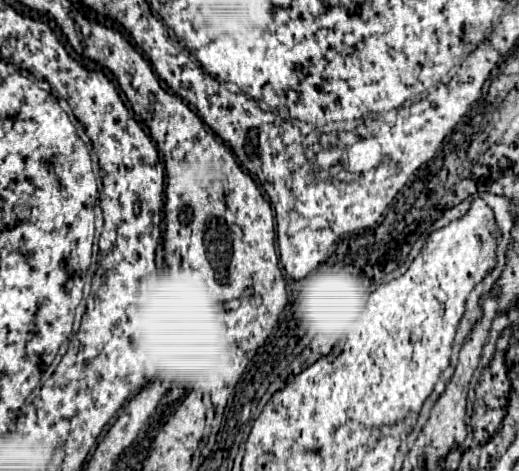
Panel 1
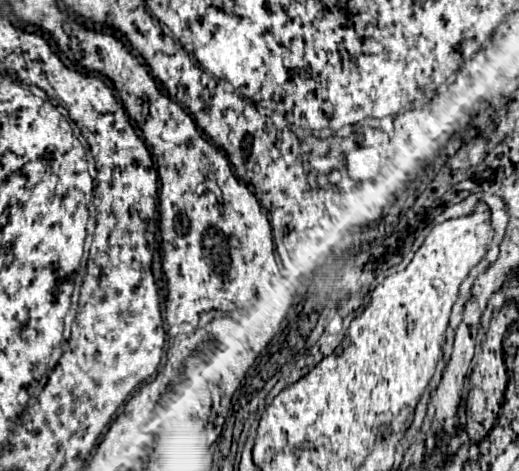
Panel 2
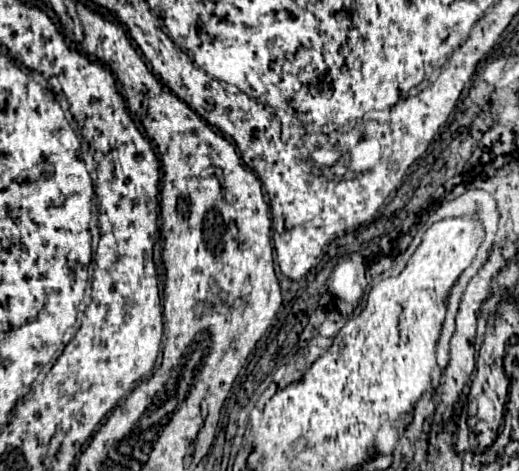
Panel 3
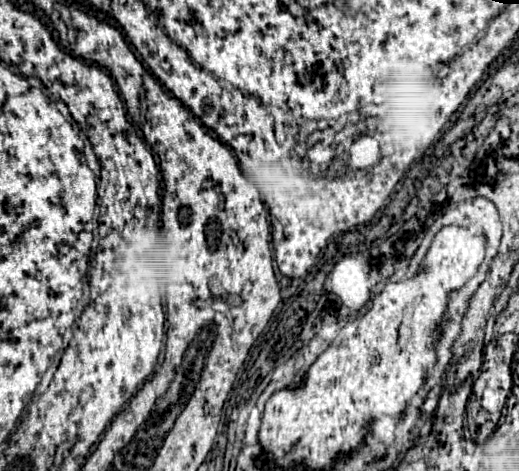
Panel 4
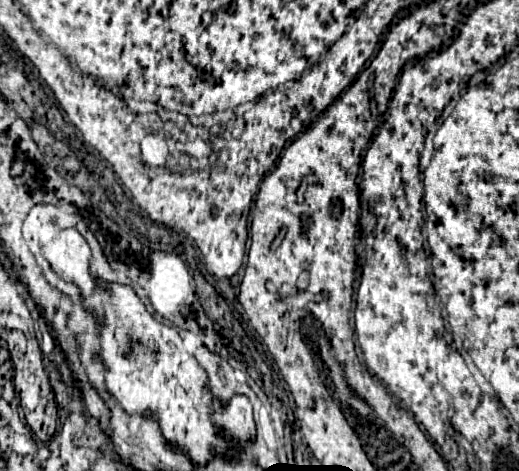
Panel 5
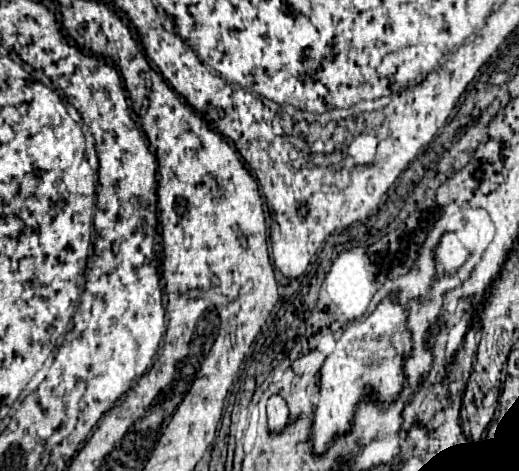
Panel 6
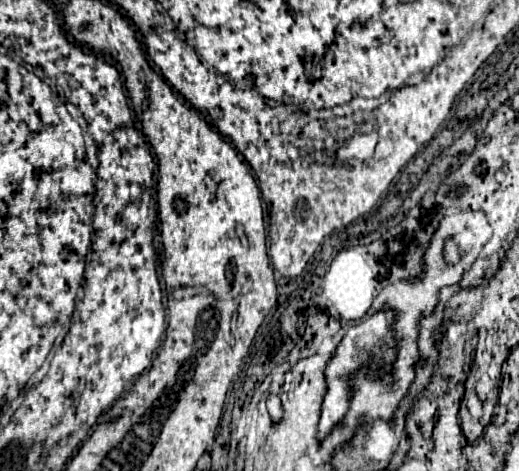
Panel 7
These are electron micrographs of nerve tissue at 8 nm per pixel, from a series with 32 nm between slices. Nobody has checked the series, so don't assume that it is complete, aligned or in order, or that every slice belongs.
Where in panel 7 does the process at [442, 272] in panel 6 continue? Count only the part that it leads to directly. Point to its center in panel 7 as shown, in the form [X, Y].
[453, 252]

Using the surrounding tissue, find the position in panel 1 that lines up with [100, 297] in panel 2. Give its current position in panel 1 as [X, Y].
[108, 290]

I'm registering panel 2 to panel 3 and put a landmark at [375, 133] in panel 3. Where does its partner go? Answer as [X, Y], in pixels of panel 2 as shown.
[373, 140]

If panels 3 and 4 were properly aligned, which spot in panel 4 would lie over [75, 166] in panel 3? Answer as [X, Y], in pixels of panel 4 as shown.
[79, 166]

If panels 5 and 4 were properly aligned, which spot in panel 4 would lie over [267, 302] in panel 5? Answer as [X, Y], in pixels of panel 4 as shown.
[249, 303]

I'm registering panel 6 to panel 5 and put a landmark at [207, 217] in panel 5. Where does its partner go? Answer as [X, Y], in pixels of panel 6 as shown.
[311, 217]

